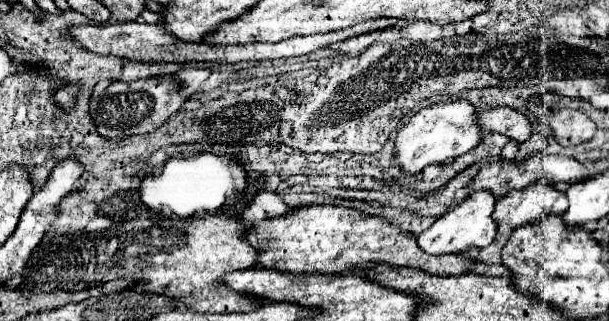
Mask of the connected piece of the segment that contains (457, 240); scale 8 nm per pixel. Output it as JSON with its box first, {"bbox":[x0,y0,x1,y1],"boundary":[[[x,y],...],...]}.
{"bbox":[418,190,498,254],"boundary":[[[478,190],[472,196],[464,198],[458,206],[448,210],[444,216],[440,216],[428,230],[424,230],[418,236],[418,244],[428,254],[458,254],[468,252],[468,248],[482,248],[488,246],[498,230],[496,220],[492,218],[492,210],[496,206],[496,196],[488,194],[488,190]]]}

